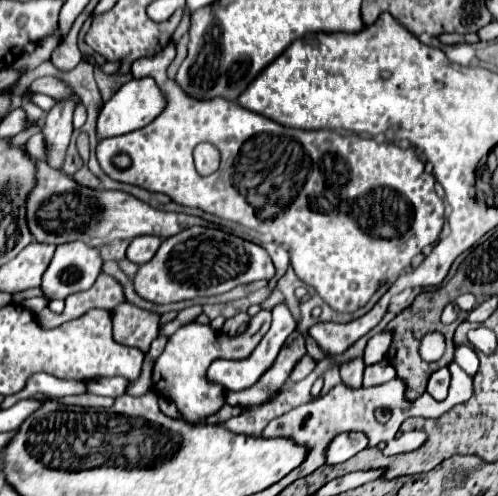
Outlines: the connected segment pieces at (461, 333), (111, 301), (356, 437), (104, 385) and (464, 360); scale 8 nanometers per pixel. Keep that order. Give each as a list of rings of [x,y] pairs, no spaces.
[[[463,322],[463,324],[459,324],[459,330],[455,330],[455,336],[453,336],[455,346],[459,346],[459,344],[467,344],[467,330],[477,328],[477,326],[481,326],[481,324],[471,324],[471,322]]]
[[[101,274],[97,282],[93,284],[91,290],[77,292],[77,308],[79,314],[87,314],[91,308],[103,308],[103,310],[113,310],[123,302],[123,290],[121,286],[107,274]]]
[[[349,432],[349,434],[337,434],[333,442],[329,442],[329,450],[325,452],[325,464],[341,464],[355,456],[359,450],[367,446],[367,438],[361,432]]]
[[[95,378],[91,382],[87,382],[87,390],[99,396],[111,396],[111,398],[119,398],[121,394],[127,392],[131,380],[127,378]]]
[[[459,346],[459,348],[455,348],[455,362],[457,362],[467,374],[471,374],[471,376],[475,376],[475,372],[479,370],[479,358],[477,358],[475,350],[469,348],[469,346]]]

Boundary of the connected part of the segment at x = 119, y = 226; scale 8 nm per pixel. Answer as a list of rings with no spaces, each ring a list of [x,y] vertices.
[[[33,158],[33,162],[37,162],[37,186],[29,192],[25,214],[29,222],[29,232],[37,242],[65,244],[81,240],[87,246],[99,248],[113,240],[133,240],[145,234],[171,238],[189,226],[209,224],[197,216],[155,210],[153,206],[119,190],[89,190],[85,186],[79,186],[63,172],[49,168],[45,160]]]

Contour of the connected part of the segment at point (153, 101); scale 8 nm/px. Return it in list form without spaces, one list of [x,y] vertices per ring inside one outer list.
[[[153,78],[131,80],[125,86],[121,86],[109,102],[103,104],[103,110],[97,118],[97,142],[143,128],[149,122],[153,122],[153,118],[157,118],[161,110],[165,110],[165,94],[161,94],[161,88],[155,84],[155,80]]]

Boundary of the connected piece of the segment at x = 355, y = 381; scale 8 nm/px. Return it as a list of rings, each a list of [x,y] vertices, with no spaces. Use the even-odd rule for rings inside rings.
[[[351,358],[351,360],[343,362],[343,364],[339,364],[343,384],[345,384],[345,386],[353,386],[353,388],[359,388],[359,386],[361,386],[363,368],[365,368],[363,358]]]

